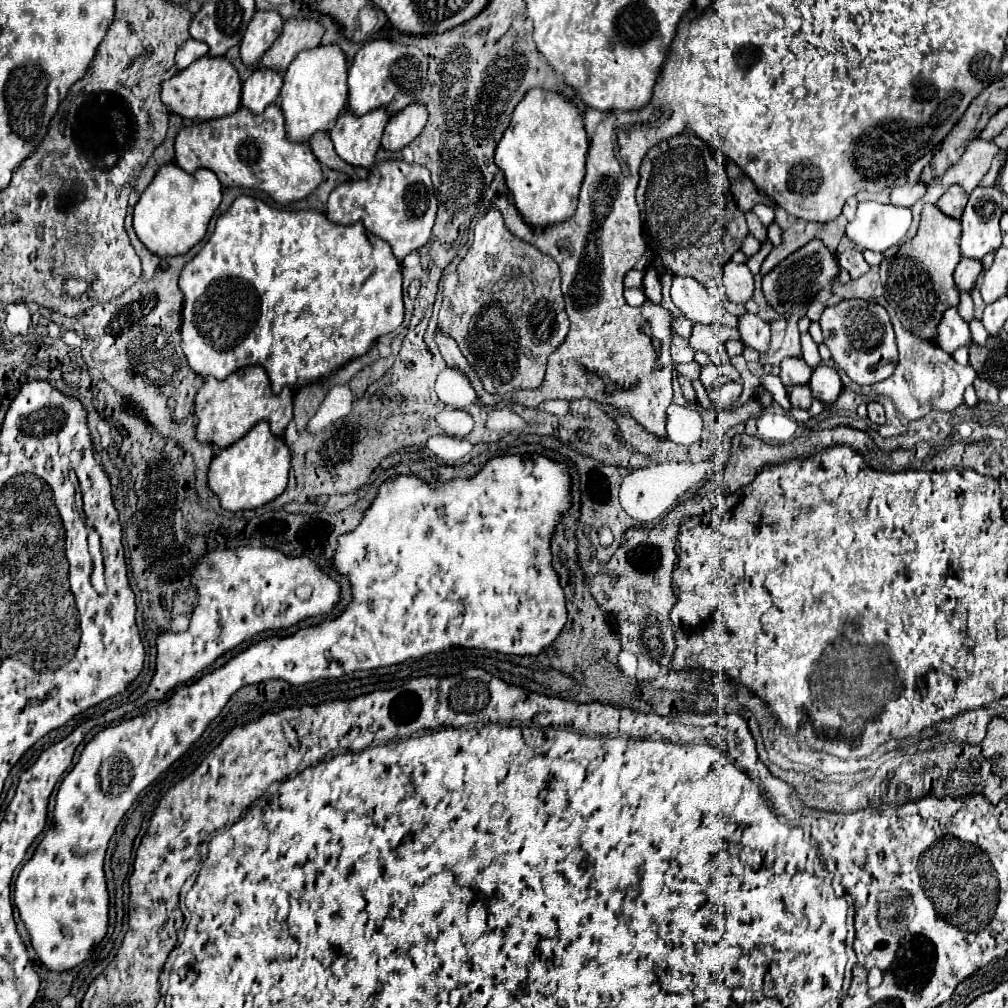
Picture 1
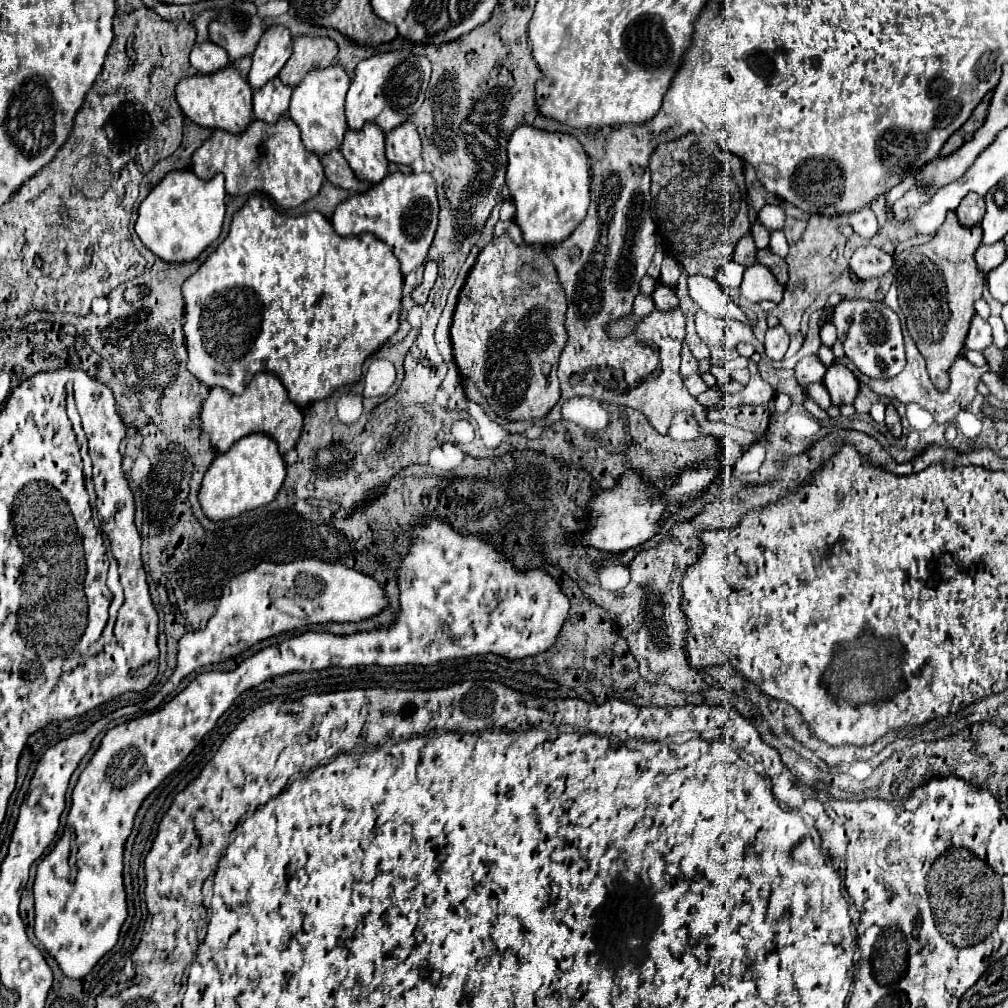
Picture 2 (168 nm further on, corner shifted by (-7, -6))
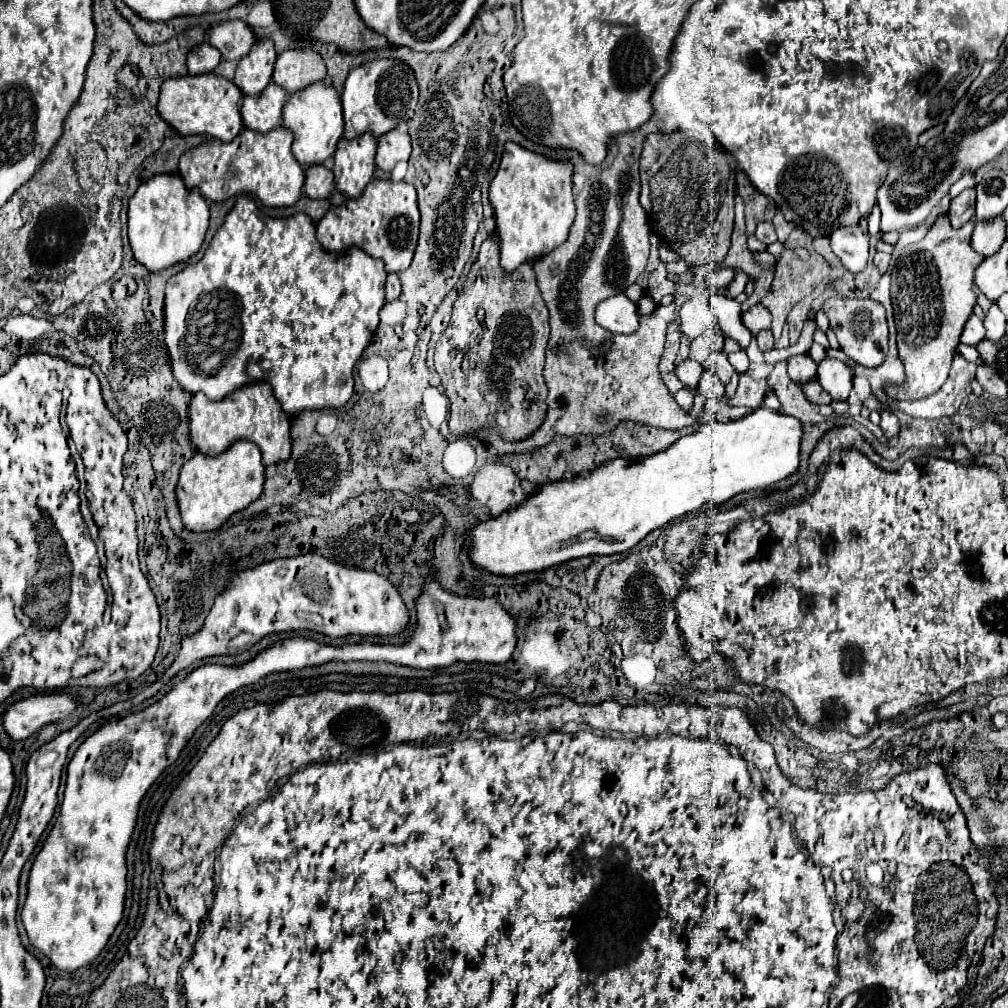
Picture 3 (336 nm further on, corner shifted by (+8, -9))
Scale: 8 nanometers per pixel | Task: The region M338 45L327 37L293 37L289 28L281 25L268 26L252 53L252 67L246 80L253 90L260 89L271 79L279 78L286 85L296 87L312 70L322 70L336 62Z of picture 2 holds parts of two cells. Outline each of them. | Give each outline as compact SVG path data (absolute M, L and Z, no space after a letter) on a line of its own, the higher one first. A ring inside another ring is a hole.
M268 26L252 53L252 67L246 80L253 90L260 89L271 79L278 78L292 54L293 36L289 28Z
M293 37L292 54L278 78L296 87L312 70L322 70L336 62L338 45L327 37Z

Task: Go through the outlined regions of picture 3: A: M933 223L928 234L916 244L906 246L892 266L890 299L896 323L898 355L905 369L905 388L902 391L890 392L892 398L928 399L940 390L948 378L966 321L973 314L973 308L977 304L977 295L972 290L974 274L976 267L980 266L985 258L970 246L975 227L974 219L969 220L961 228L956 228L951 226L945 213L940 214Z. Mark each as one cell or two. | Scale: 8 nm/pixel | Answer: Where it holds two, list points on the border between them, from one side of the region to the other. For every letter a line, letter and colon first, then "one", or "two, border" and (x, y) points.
A: one

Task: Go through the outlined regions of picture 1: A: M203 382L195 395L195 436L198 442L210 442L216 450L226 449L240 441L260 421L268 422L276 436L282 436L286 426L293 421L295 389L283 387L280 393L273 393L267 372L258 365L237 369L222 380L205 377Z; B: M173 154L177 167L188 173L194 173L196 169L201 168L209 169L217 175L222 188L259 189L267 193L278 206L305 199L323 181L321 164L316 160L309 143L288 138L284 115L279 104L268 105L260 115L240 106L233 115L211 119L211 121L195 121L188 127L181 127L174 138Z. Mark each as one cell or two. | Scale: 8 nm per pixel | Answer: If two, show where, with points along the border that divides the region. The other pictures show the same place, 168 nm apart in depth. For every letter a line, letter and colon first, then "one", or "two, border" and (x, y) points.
A: one
B: one

